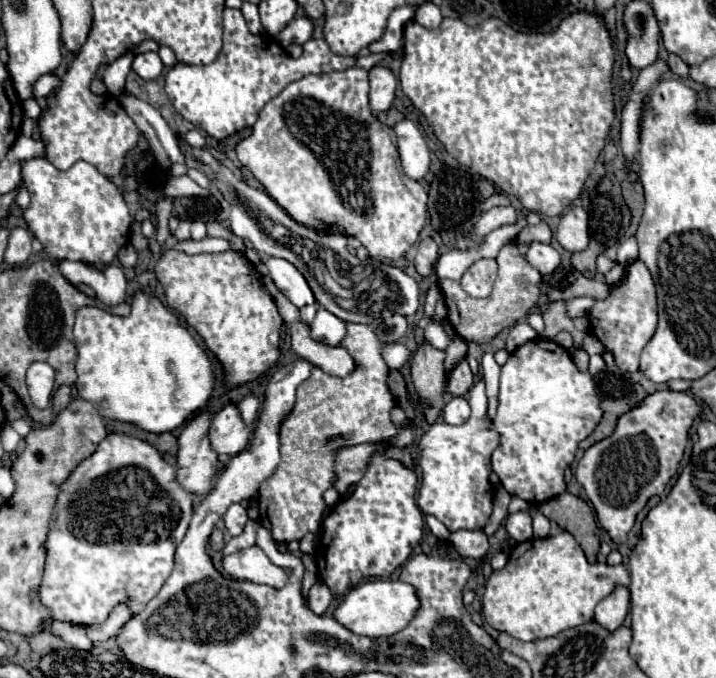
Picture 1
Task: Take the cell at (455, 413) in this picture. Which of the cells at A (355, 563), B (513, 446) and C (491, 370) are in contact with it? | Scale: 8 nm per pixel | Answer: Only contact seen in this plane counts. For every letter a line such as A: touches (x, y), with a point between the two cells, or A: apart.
A: apart
B: apart
C: apart

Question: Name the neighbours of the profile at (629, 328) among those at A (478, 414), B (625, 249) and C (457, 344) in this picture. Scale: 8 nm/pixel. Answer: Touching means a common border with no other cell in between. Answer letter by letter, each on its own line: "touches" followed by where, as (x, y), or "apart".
A: apart
B: touches (631, 263)
C: apart

